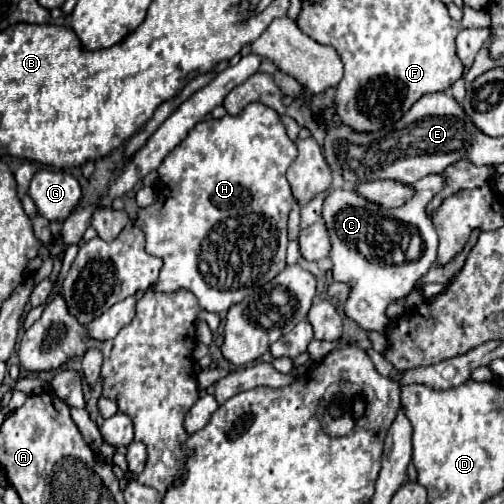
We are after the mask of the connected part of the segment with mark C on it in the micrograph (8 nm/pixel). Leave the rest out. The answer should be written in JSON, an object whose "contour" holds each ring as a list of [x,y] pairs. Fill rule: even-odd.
{"contour":[[[429,175],[413,183],[413,197],[397,209],[381,209],[363,197],[357,197],[353,189],[331,189],[323,203],[323,221],[331,233],[331,261],[333,279],[351,287],[351,297],[343,311],[349,319],[357,321],[367,331],[379,331],[387,327],[385,309],[391,301],[407,297],[413,285],[429,269],[437,265],[437,233],[429,217],[425,217],[425,205],[441,191],[443,177]],[[399,245],[405,253],[405,263],[387,263],[391,247]]]}

